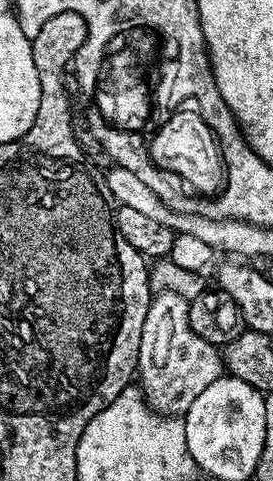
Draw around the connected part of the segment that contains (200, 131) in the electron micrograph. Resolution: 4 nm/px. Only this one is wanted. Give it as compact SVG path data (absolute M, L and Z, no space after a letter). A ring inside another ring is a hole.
M169 115L163 119L163 124L159 126L158 133L154 136L154 141L149 141L151 162L164 170L171 171L173 168L176 174L180 176L187 188L195 193L208 197L208 190L212 190L212 198L220 195L220 186L226 186L229 189L229 175L222 163L222 155L218 150L214 152L212 140L214 142L222 142L220 136L208 136L208 140L204 138L206 134L220 134L217 129L210 124L208 116L200 115L200 124L202 126L192 126L192 120L180 120L176 122L176 118ZM210 146L212 146L212 156L210 156Z

